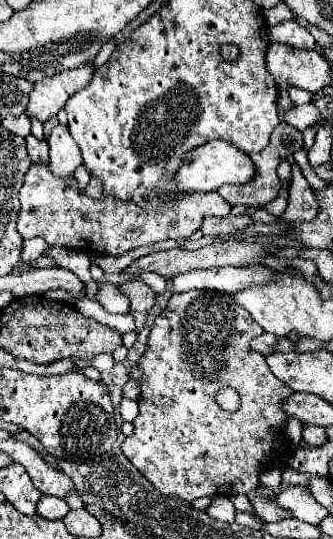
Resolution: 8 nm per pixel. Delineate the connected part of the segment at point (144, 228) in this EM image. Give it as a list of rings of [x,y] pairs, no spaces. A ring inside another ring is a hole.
[[[48,164],[30,166],[18,196],[20,212],[16,228],[24,238],[40,236],[52,246],[108,256],[122,256],[132,248],[156,244],[170,238],[188,240],[196,230],[200,230],[204,216],[230,214],[228,202],[224,202],[218,192],[184,192],[168,208],[154,208],[150,204],[136,206],[134,202],[122,202],[112,196],[92,200],[84,192],[78,192],[74,178],[68,182],[54,178],[48,170]]]

